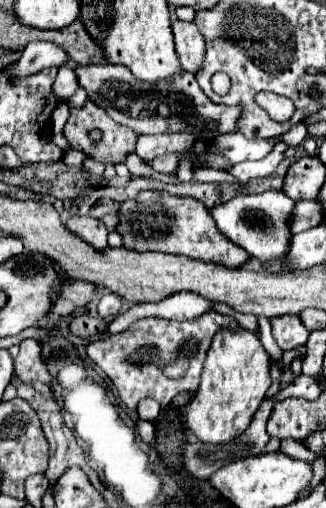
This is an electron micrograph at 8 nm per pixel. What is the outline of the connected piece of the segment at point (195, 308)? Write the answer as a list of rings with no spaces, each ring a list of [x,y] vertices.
[[[176,293],[176,295],[170,295],[162,301],[158,301],[158,303],[138,303],[134,307],[130,307],[128,311],[120,311],[118,317],[114,321],[110,321],[102,333],[88,335],[88,337],[84,337],[84,341],[86,343],[104,341],[116,333],[122,333],[130,323],[134,323],[142,317],[156,315],[156,317],[166,317],[166,319],[192,321],[212,309],[214,309],[214,301],[204,299],[198,293]]]

